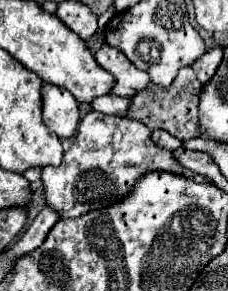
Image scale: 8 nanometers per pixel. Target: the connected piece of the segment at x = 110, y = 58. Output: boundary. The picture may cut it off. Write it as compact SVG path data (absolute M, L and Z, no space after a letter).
M103 46L97 54L95 60L101 68L105 68L109 74L113 74L115 84L109 90L109 94L113 96L133 96L135 92L143 90L149 84L149 74L141 72L133 62L127 60L127 56L123 56L121 50L111 48L111 46Z

